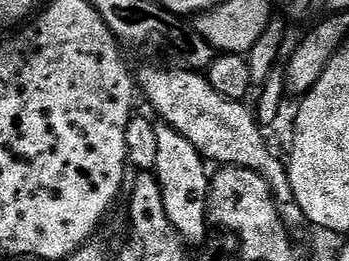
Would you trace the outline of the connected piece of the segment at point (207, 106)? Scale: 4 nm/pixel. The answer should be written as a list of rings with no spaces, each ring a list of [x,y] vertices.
[[[174,66],[166,67],[143,68],[137,72],[138,91],[142,99],[144,96],[151,103],[152,110],[160,116],[158,119],[169,125],[177,134],[187,138],[203,155],[204,161],[212,165],[215,163],[215,166],[253,170],[267,183],[275,199],[275,205],[279,208],[279,217],[283,220],[283,225],[288,230],[304,227],[303,211],[295,201],[287,165],[267,149],[261,126],[257,123],[252,109],[247,109],[246,103],[229,100],[217,94],[207,81],[206,75],[185,72]]]

